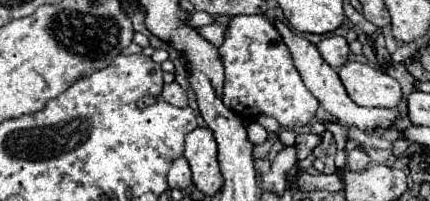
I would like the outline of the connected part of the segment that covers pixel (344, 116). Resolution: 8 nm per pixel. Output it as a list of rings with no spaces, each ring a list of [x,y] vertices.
[[[275,21],[273,25],[275,25],[275,27],[279,29],[279,33],[283,35],[283,41],[287,43],[287,47],[289,47],[289,51],[291,51],[291,55],[293,55],[293,63],[295,63],[297,71],[301,73],[301,79],[303,79],[305,87],[317,97],[317,101],[325,107],[327,113],[331,113],[333,117],[337,117],[343,125],[357,127],[359,131],[377,129],[377,127],[389,129],[389,127],[395,123],[395,119],[399,117],[399,111],[397,111],[397,109],[381,109],[381,107],[379,107],[379,109],[371,109],[371,107],[355,105],[355,103],[351,101],[351,97],[347,95],[347,91],[345,91],[345,87],[343,87],[337,71],[335,71],[331,65],[325,65],[323,57],[317,53],[317,47],[315,47],[313,43],[309,43],[309,41],[307,41],[305,37],[301,37],[301,35],[293,33],[293,31],[291,31],[285,23],[281,23],[281,21]]]

